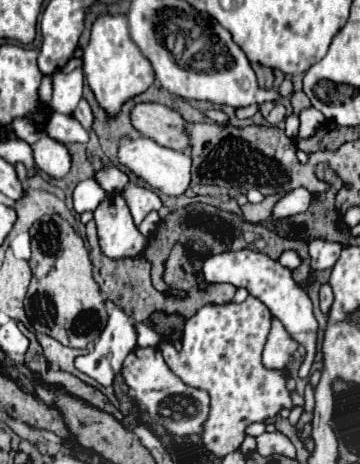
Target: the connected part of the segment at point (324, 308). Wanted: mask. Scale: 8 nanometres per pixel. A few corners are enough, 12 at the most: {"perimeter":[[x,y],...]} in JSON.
{"perimeter":[[330,285],[320,289],[320,311],[328,315],[334,301]]}

